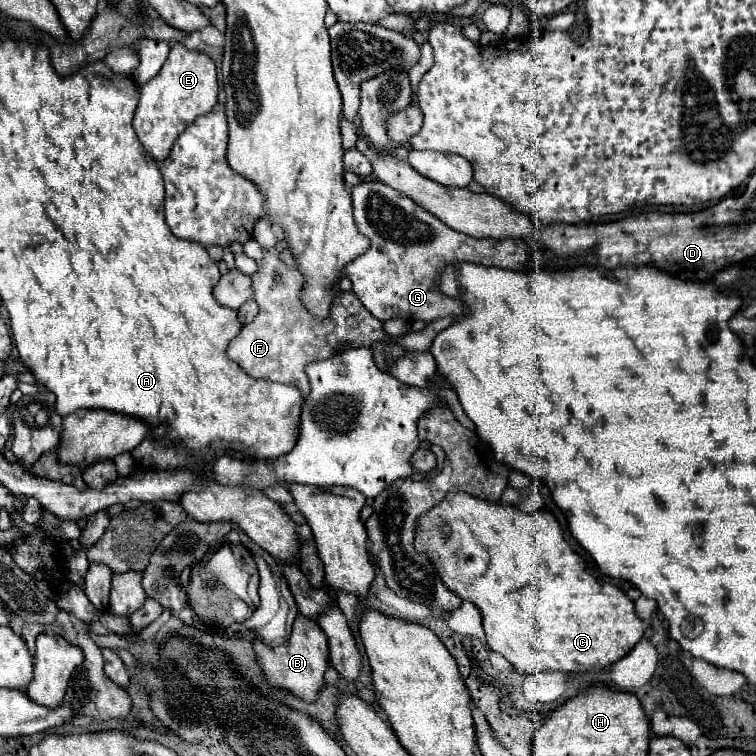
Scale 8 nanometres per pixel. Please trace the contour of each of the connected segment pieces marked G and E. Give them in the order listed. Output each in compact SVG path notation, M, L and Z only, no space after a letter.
M361 181L359 185L351 187L351 199L353 199L353 213L355 213L355 225L361 235L365 235L371 245L369 249L349 261L345 265L345 275L353 283L353 291L359 297L359 301L365 305L365 309L381 319L405 319L405 321L435 321L441 317L465 317L469 311L467 305L457 297L447 297L441 287L439 279L443 271L459 261L469 261L485 267L503 267L511 271L525 271L527 267L527 245L521 239L475 239L469 235L463 235L459 231L453 231L443 221L439 221L433 213L425 211L421 205L411 201L411 197L403 195L401 191L395 191L393 187L381 183L381 181Z
M175 45L161 67L161 71L141 85L141 99L133 117L133 127L155 161L163 161L177 137L183 133L195 117L209 113L217 103L217 73L215 63L209 55L199 51L189 51L183 45Z

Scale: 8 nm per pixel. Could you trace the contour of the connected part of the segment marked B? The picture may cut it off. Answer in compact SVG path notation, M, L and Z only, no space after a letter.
M299 615L293 623L293 631L291 631L289 639L283 645L271 647L271 645L265 645L261 639L255 639L253 647L255 647L255 653L257 653L259 665L263 667L265 677L271 685L289 689L291 693L303 697L305 701L315 701L317 691L325 683L323 673L327 669L329 649L327 649L325 633L321 631L321 627L313 619Z

